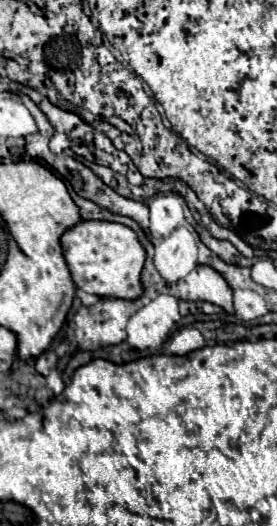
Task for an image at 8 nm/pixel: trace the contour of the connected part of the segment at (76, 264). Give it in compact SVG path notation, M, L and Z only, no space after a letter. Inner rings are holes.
M102 220L80 222L62 236L62 248L72 280L80 290L100 298L122 300L136 300L144 292L144 286L140 286L140 274L144 270L146 250L132 228Z

